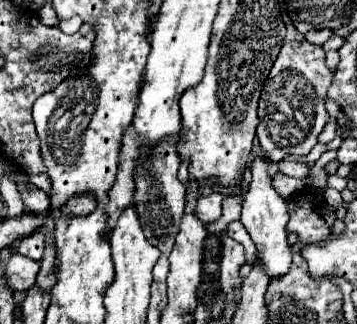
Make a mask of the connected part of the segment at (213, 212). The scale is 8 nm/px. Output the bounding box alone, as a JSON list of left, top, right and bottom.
[195,191,223,223]

